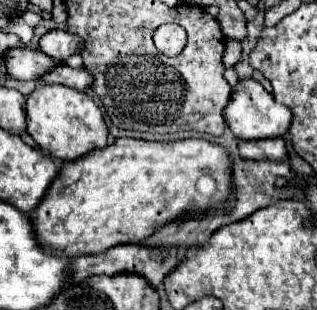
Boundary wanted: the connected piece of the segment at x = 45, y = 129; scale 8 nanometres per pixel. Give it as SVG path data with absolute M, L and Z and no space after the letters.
M37 85L27 97L27 131L47 157L75 161L93 149L107 145L107 125L95 101L65 85Z

